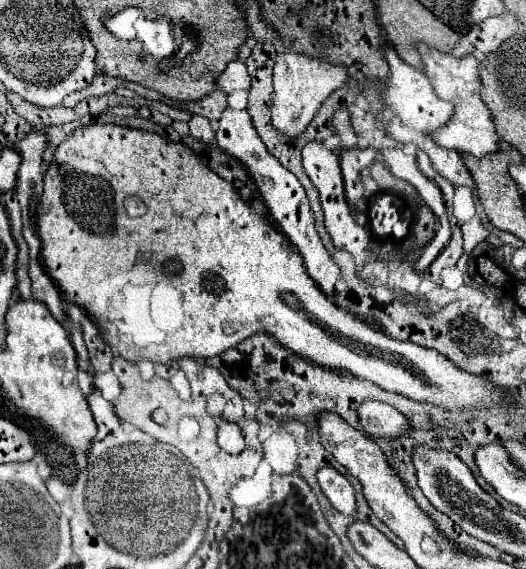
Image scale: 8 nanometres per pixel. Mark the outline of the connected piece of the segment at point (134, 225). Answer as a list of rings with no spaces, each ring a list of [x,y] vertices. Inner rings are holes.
[[[113,123],[83,125],[77,131],[73,131],[69,135],[69,139],[59,143],[59,147],[53,153],[53,163],[49,165],[43,181],[45,181],[45,189],[43,189],[43,195],[41,195],[41,209],[43,209],[43,213],[39,215],[37,235],[41,239],[41,257],[43,257],[43,263],[47,267],[47,273],[57,283],[61,293],[69,301],[73,301],[75,305],[85,309],[87,315],[95,321],[95,325],[99,325],[103,341],[107,345],[111,345],[113,349],[117,349],[119,355],[123,359],[131,361],[131,363],[137,363],[137,361],[143,361],[143,359],[153,361],[153,363],[167,363],[167,361],[181,359],[181,357],[215,357],[215,355],[225,353],[233,345],[239,345],[243,339],[251,337],[253,333],[263,331],[263,333],[275,335],[281,345],[289,347],[293,353],[297,353],[297,355],[301,355],[305,359],[311,359],[317,365],[325,365],[329,369],[339,369],[339,371],[353,373],[359,379],[367,379],[367,381],[383,387],[385,391],[401,393],[401,395],[405,395],[405,397],[409,397],[413,401],[427,401],[427,403],[439,405],[441,409],[447,409],[447,411],[459,411],[459,409],[477,411],[477,409],[485,409],[485,405],[489,407],[489,405],[501,403],[505,399],[505,393],[501,393],[501,387],[487,385],[485,379],[481,379],[477,375],[469,375],[467,371],[457,369],[457,365],[447,361],[441,353],[435,353],[431,349],[413,345],[411,341],[393,341],[385,333],[373,335],[373,331],[365,331],[365,329],[371,329],[371,327],[355,323],[353,315],[349,315],[347,311],[339,309],[335,303],[331,303],[321,293],[321,289],[309,277],[309,273],[307,273],[307,269],[303,265],[303,259],[297,253],[297,249],[291,245],[291,241],[287,237],[283,237],[281,231],[275,229],[269,223],[267,217],[255,213],[251,209],[251,205],[247,205],[239,197],[239,193],[235,191],[235,187],[231,183],[221,179],[213,169],[209,169],[199,159],[199,155],[195,155],[193,149],[189,149],[183,143],[169,141],[167,137],[157,135],[157,133],[149,133],[149,131],[141,131],[141,129],[129,129],[129,127],[121,127],[121,125],[113,125]],[[153,145],[181,145],[179,147],[181,173],[165,173],[165,161],[161,161],[161,157],[157,157],[157,149],[153,149]],[[125,195],[139,195],[147,203],[147,215],[137,217],[137,219],[129,217],[125,213],[125,207],[123,207]]]

